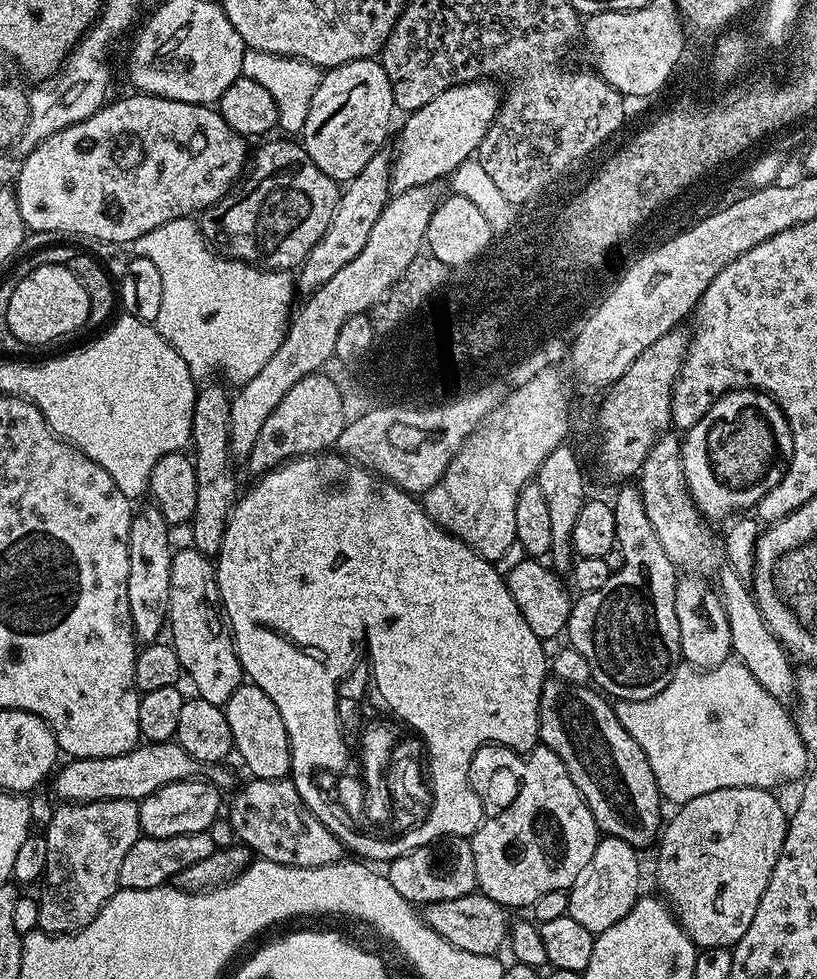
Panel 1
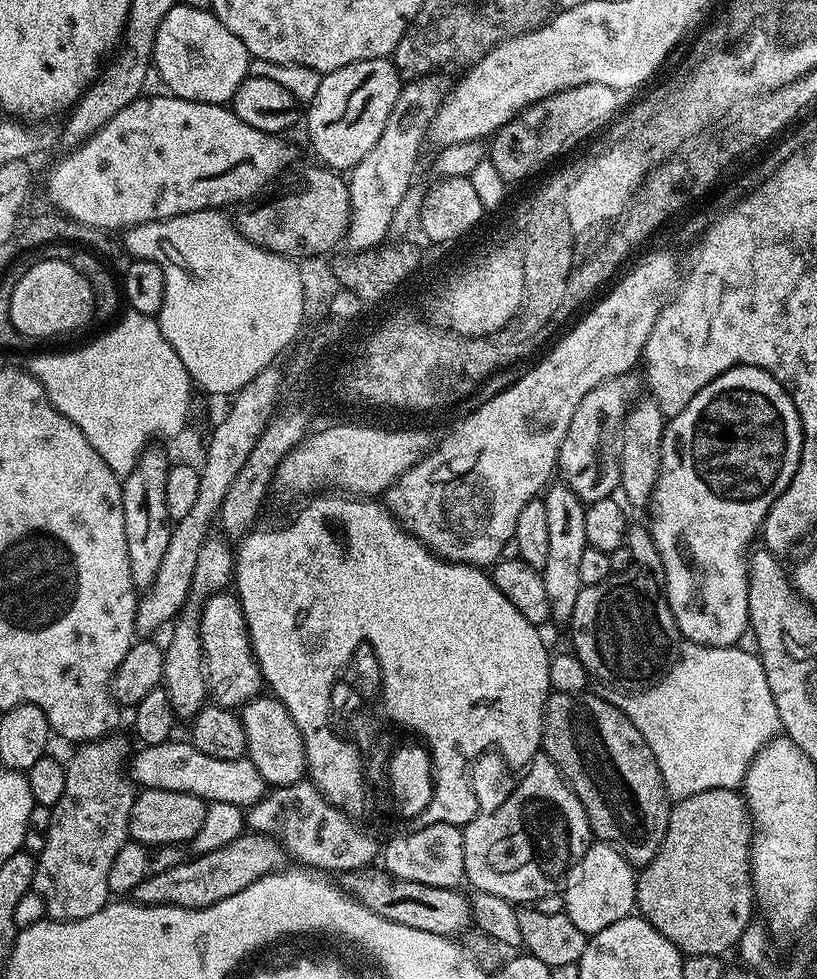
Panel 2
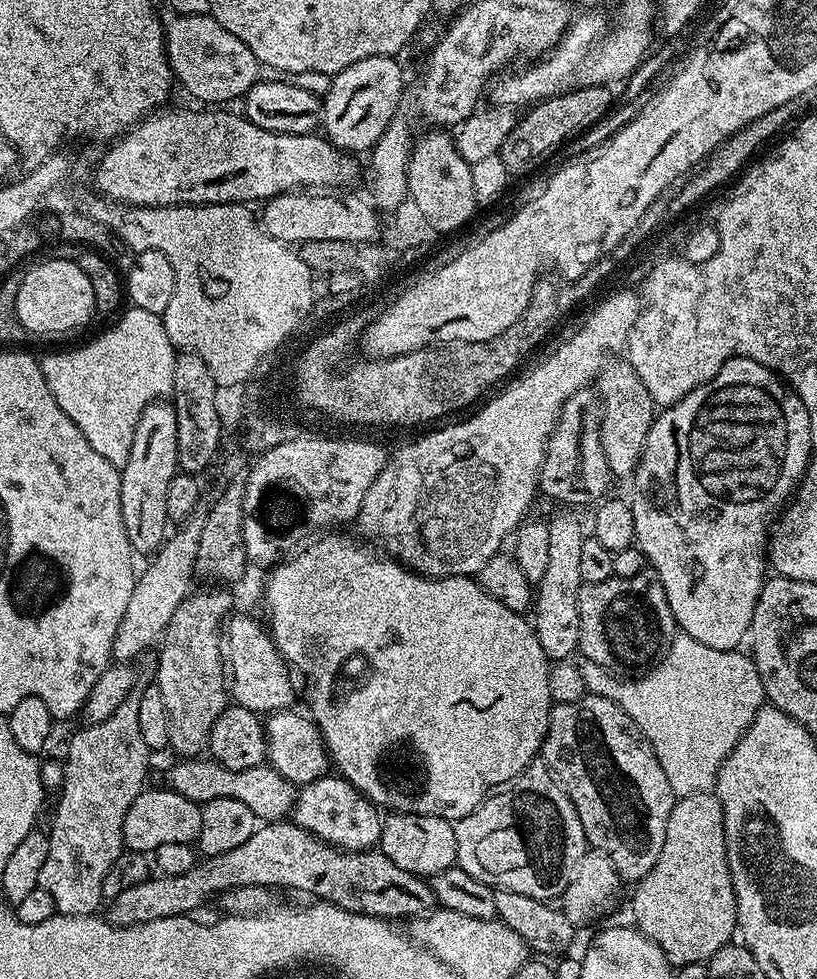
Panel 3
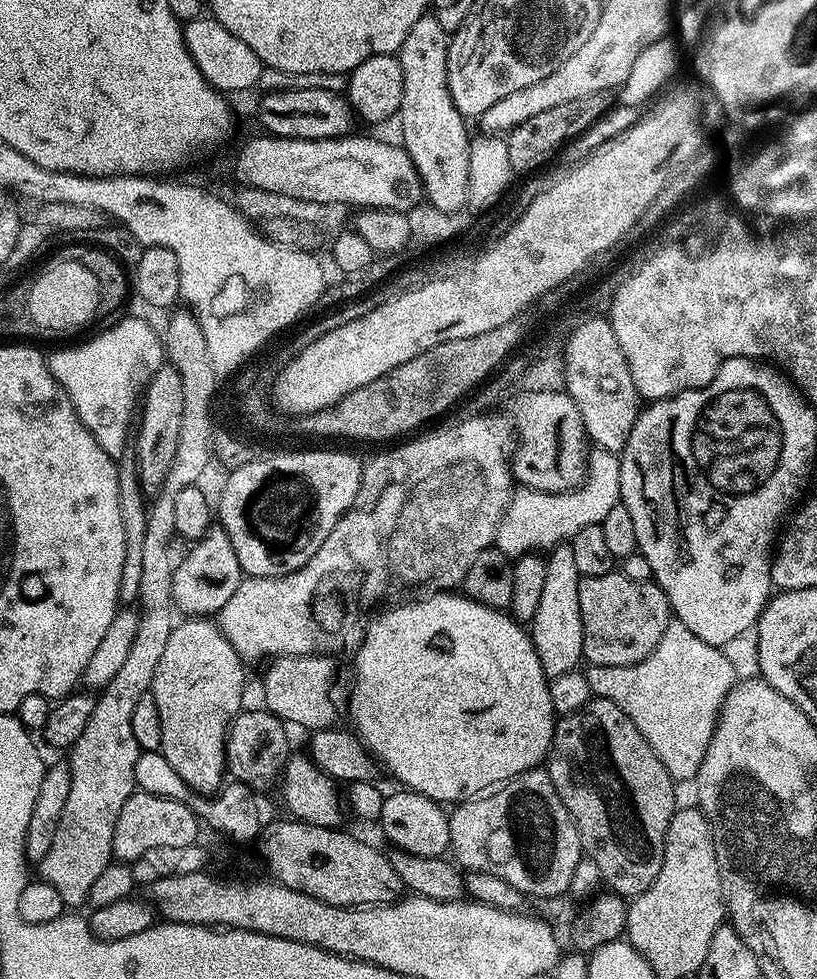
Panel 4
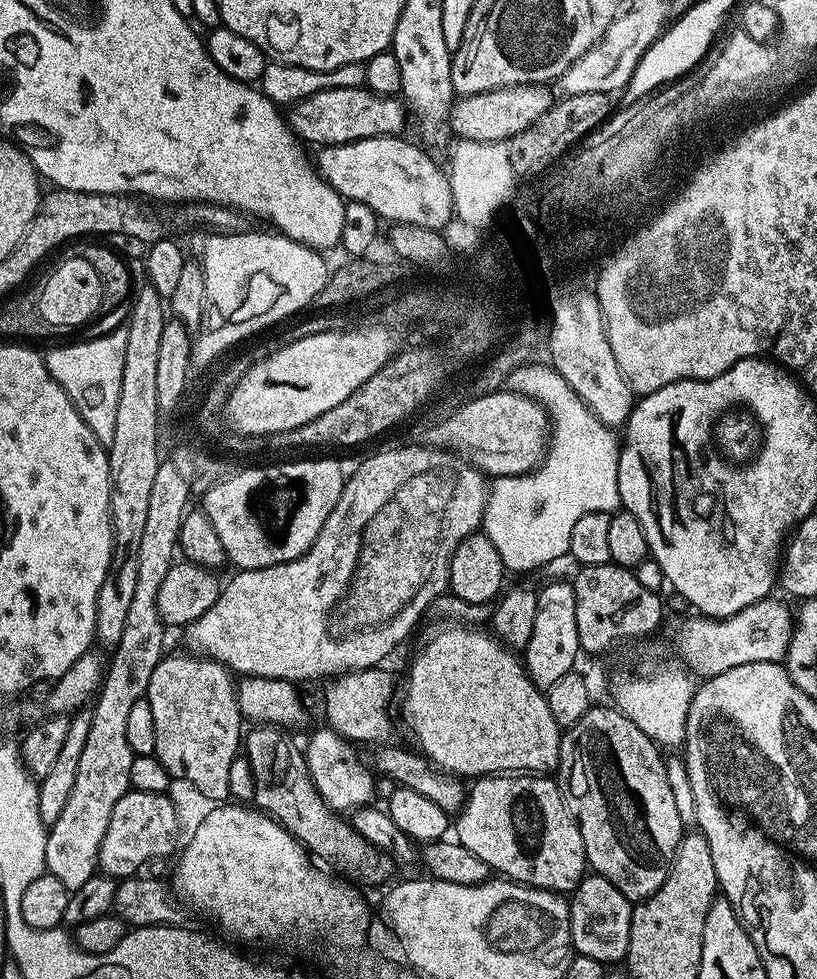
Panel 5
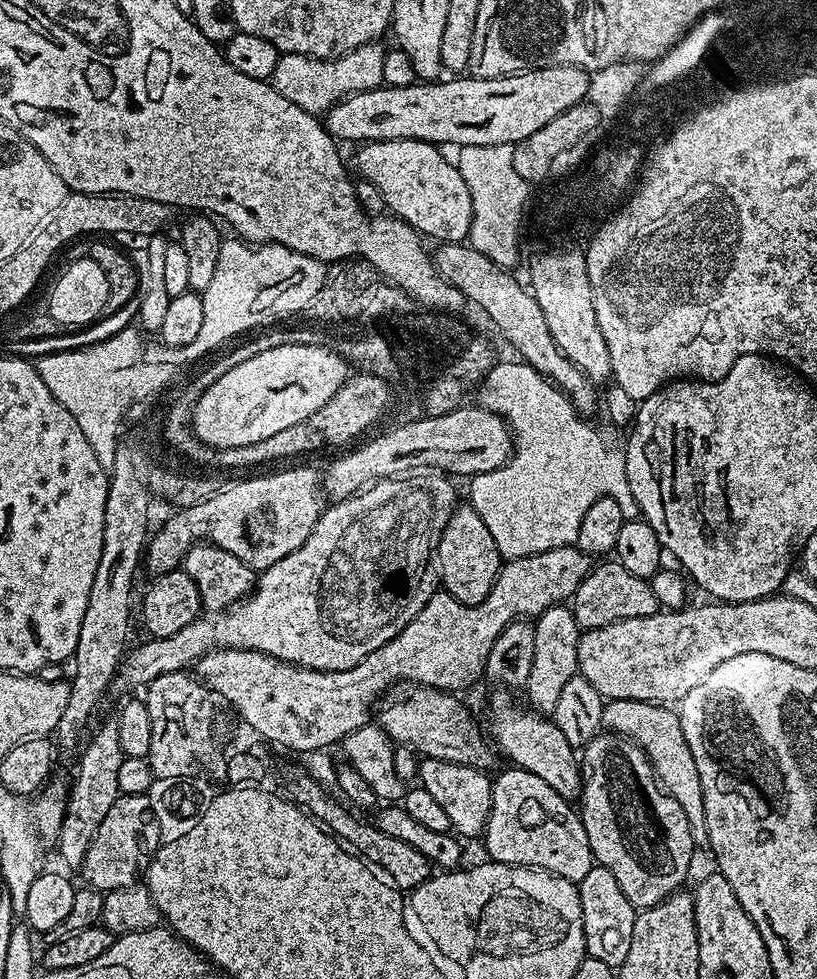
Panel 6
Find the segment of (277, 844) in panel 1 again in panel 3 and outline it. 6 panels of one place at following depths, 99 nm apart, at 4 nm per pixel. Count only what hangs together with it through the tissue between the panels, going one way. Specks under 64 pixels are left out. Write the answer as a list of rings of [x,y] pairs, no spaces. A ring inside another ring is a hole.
[[[325,774],[303,785],[297,791],[292,820],[300,828],[314,833],[324,843],[348,852],[373,849],[380,841],[383,824],[377,805],[370,803],[350,781],[339,774]]]

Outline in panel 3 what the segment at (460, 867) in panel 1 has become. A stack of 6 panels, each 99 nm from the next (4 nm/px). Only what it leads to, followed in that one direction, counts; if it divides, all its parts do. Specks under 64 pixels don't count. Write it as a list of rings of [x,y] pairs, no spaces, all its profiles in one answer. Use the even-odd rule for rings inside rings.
[[[392,812],[383,817],[378,851],[411,876],[431,878],[456,864],[456,829],[453,821],[441,816]]]

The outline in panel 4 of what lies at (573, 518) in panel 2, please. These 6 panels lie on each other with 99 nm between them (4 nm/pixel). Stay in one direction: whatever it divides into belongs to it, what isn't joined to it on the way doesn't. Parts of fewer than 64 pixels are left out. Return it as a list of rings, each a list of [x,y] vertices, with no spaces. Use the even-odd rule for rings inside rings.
[[[571,543],[557,544],[546,556],[546,582],[542,599],[538,601],[538,614],[530,621],[530,635],[534,650],[538,650],[538,662],[549,678],[566,674],[581,663],[584,654],[584,631],[582,614],[578,610],[578,586],[582,577],[574,564]]]

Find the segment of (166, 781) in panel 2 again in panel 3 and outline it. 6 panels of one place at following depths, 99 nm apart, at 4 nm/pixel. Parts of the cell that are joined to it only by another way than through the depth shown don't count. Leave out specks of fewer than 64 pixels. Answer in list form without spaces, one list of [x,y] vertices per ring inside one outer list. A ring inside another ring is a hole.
[[[180,758],[168,772],[167,783],[172,791],[190,798],[203,806],[212,799],[232,798],[248,806],[260,822],[280,822],[293,811],[297,785],[291,784],[278,770],[267,763],[254,766],[250,770],[226,770],[218,761],[211,758]],[[286,815],[286,816],[284,816]]]

